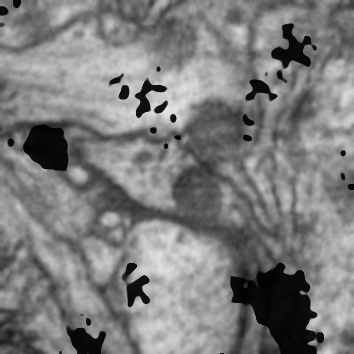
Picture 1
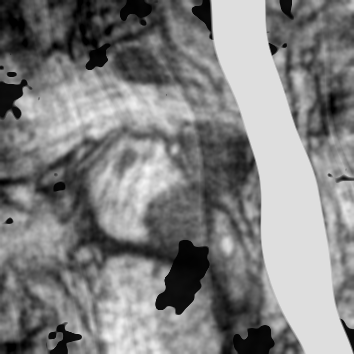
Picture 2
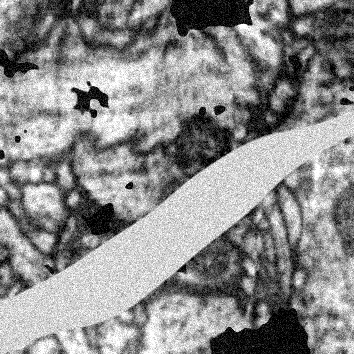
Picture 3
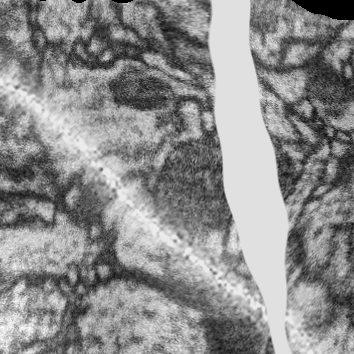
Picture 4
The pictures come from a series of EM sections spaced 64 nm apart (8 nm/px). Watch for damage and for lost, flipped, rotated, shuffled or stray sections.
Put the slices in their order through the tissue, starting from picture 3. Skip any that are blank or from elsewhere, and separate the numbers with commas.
3, 1, 2, 4

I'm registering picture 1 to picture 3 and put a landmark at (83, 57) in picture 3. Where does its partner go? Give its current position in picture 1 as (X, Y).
(103, 48)

